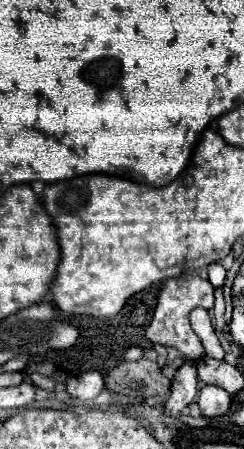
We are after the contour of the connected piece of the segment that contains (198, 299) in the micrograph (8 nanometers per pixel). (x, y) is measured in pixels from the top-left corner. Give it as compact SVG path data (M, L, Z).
M182 273L180 277L174 279L166 279L160 295L158 295L158 303L156 303L156 311L154 317L146 329L146 337L152 343L160 343L166 347L174 347L178 349L186 361L198 361L202 359L204 347L202 341L198 339L198 335L192 331L190 327L190 311L194 307L204 307L204 309L212 309L214 307L214 287L208 279L202 279L200 275L186 275Z

